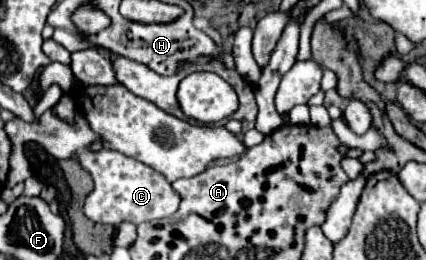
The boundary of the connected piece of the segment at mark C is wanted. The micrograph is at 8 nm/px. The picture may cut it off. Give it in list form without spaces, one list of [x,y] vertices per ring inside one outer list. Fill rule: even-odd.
[[[107,145],[99,153],[85,149],[77,155],[77,159],[95,181],[95,189],[85,199],[83,207],[85,215],[95,223],[107,223],[115,227],[121,221],[131,221],[139,225],[143,221],[167,217],[179,207],[179,197],[173,193],[171,183],[161,173],[131,157],[125,157],[123,153],[107,149]]]

